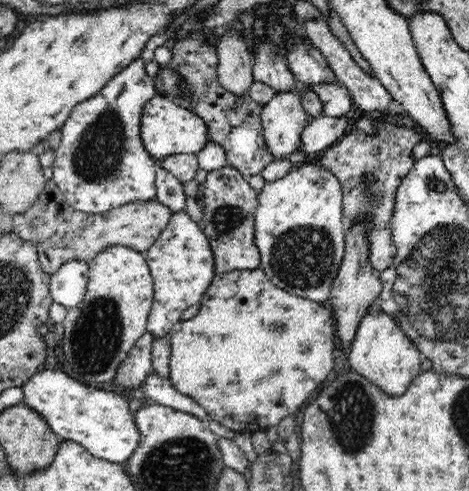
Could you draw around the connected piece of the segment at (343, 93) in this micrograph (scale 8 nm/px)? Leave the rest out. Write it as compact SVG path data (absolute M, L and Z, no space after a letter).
M324 81L311 84L310 88L322 100L323 114L340 118L352 110L353 96L339 81Z

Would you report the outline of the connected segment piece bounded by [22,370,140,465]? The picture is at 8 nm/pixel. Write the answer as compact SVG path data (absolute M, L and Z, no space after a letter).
M62 370L38 372L22 387L25 392L23 402L36 409L62 440L76 441L95 457L121 465L136 452L140 444L140 429L124 394L100 386L86 386Z

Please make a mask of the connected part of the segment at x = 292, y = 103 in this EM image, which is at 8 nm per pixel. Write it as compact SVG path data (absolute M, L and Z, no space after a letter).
M297 87L287 91L278 91L266 104L261 105L261 125L264 140L276 159L284 159L299 150L300 135L308 124L308 113L302 105L302 97Z

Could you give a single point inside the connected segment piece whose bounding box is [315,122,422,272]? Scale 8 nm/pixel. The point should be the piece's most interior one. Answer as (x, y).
(387, 159)

